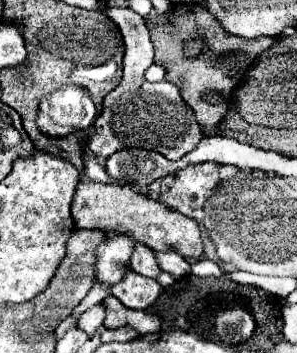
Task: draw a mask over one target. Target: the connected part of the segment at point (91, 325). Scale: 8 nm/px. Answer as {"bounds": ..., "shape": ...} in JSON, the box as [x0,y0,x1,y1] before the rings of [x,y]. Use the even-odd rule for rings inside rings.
{"bounds":[77,305,105,335],"shape":[[[95,305],[95,307],[91,307],[87,313],[83,313],[83,315],[79,317],[77,325],[79,325],[81,331],[85,331],[87,335],[91,335],[91,333],[99,331],[99,327],[103,325],[103,317],[105,317],[103,305]]]}

